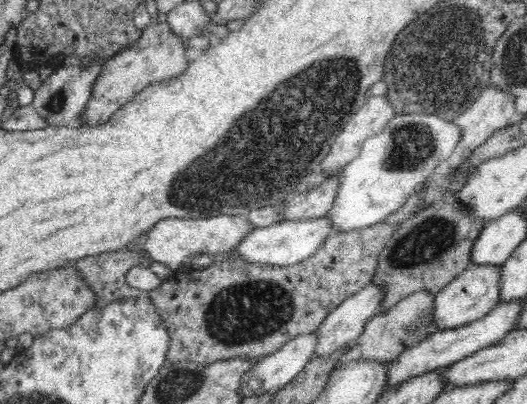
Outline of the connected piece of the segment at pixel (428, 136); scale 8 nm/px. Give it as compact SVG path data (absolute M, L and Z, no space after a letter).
M397 114L379 134L369 137L363 143L357 158L337 173L338 195L326 216L331 222L331 229L335 230L335 234L345 234L385 221L390 214L399 210L409 200L422 183L427 182L440 162L450 158L461 139L461 129L453 121L447 121L437 114Z

